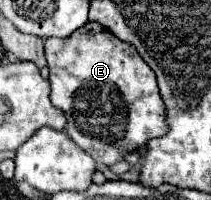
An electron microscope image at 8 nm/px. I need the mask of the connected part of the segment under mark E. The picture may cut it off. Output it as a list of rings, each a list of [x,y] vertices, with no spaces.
[[[87,22],[67,38],[47,38],[45,56],[49,66],[51,102],[67,116],[65,132],[79,148],[93,156],[95,162],[103,166],[121,162],[125,154],[135,152],[139,146],[145,146],[147,140],[163,136],[167,132],[165,106],[157,90],[155,74],[147,68],[147,64],[141,60],[141,56],[131,44],[117,40],[117,36],[113,36],[101,24]]]

